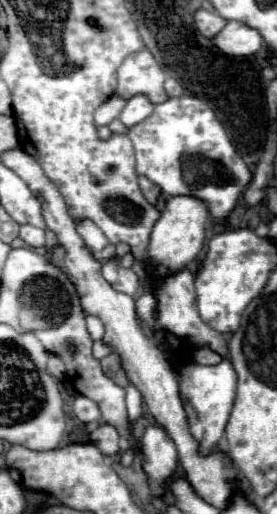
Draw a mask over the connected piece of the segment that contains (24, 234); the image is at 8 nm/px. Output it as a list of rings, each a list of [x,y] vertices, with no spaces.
[[[21,225],[21,231],[19,231],[19,239],[29,245],[29,247],[45,247],[45,231],[39,229],[39,227],[33,227],[33,225]]]

